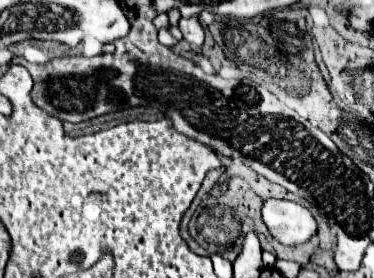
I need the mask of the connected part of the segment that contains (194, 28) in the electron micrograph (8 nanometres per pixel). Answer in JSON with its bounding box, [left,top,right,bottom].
[179,18,205,48]

